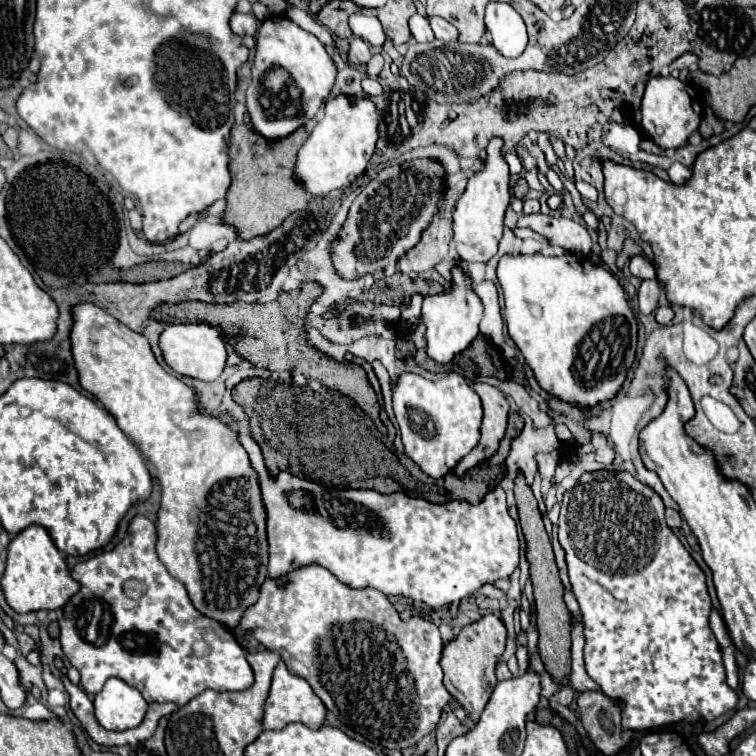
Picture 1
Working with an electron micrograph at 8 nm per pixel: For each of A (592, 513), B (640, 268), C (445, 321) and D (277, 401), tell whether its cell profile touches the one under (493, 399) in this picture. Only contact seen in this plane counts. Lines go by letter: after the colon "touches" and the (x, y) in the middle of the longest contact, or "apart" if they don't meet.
A: apart
B: apart
C: apart
D: touches (490, 455)

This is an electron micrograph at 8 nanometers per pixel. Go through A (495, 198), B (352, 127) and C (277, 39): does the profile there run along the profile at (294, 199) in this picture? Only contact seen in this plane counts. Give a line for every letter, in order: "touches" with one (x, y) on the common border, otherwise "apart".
A: apart
B: touches (295, 168)
C: touches (269, 138)

